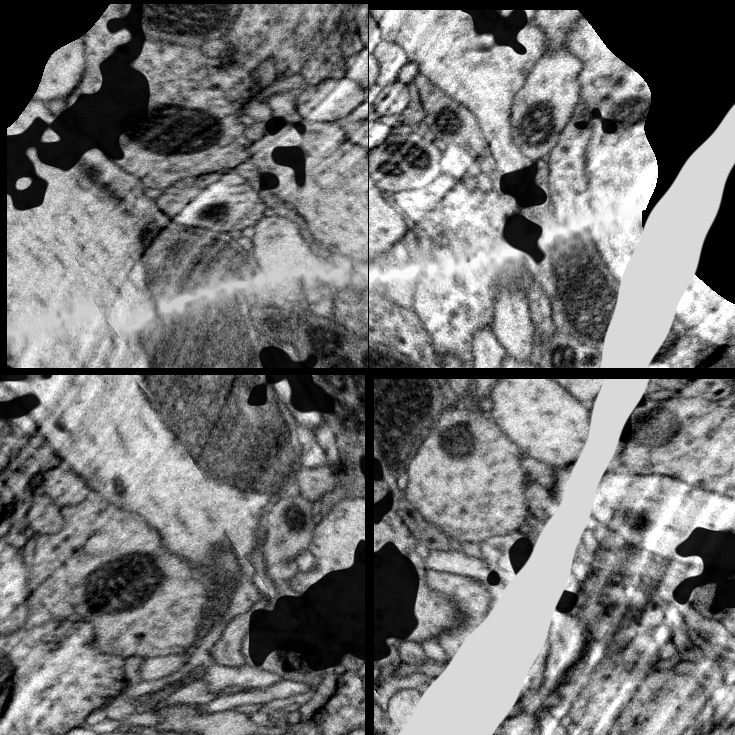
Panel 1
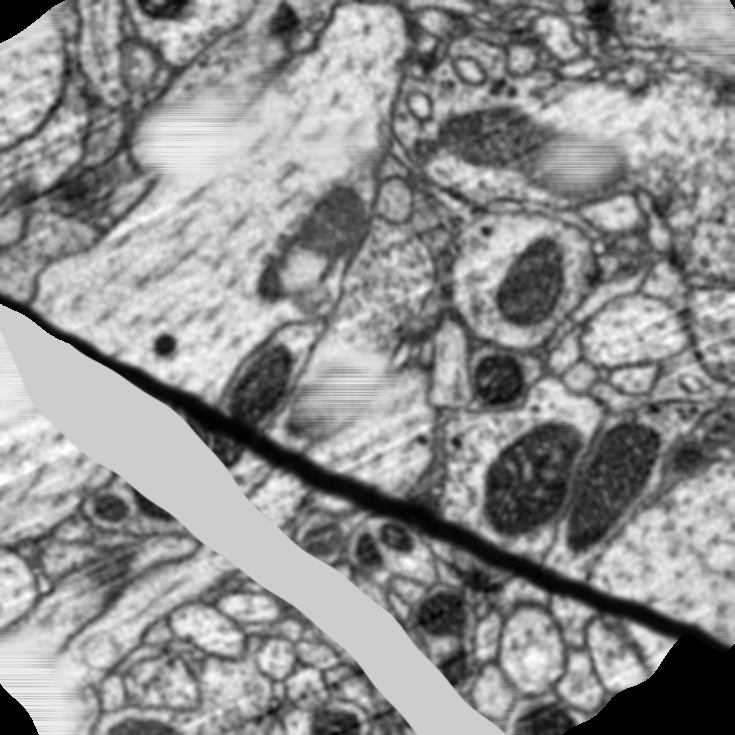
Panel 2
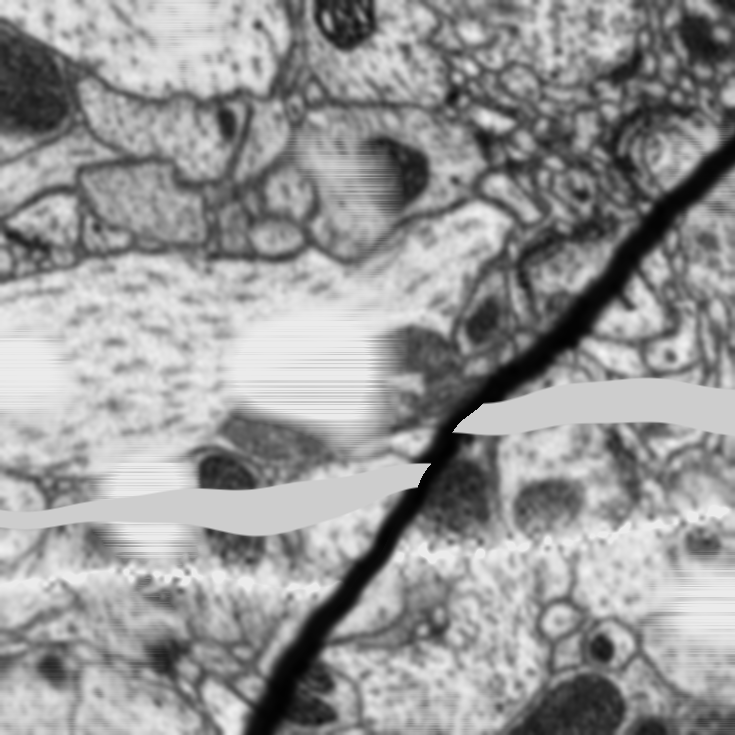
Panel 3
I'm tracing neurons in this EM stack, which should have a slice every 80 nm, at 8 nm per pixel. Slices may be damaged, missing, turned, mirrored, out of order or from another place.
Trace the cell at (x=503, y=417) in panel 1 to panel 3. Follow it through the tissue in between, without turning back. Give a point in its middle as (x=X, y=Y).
(x=636, y=579)

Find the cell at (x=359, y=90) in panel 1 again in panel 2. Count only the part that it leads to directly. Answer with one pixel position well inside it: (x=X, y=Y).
(x=202, y=623)

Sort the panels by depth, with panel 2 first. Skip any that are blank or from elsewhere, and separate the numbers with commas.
2, 3, 1

